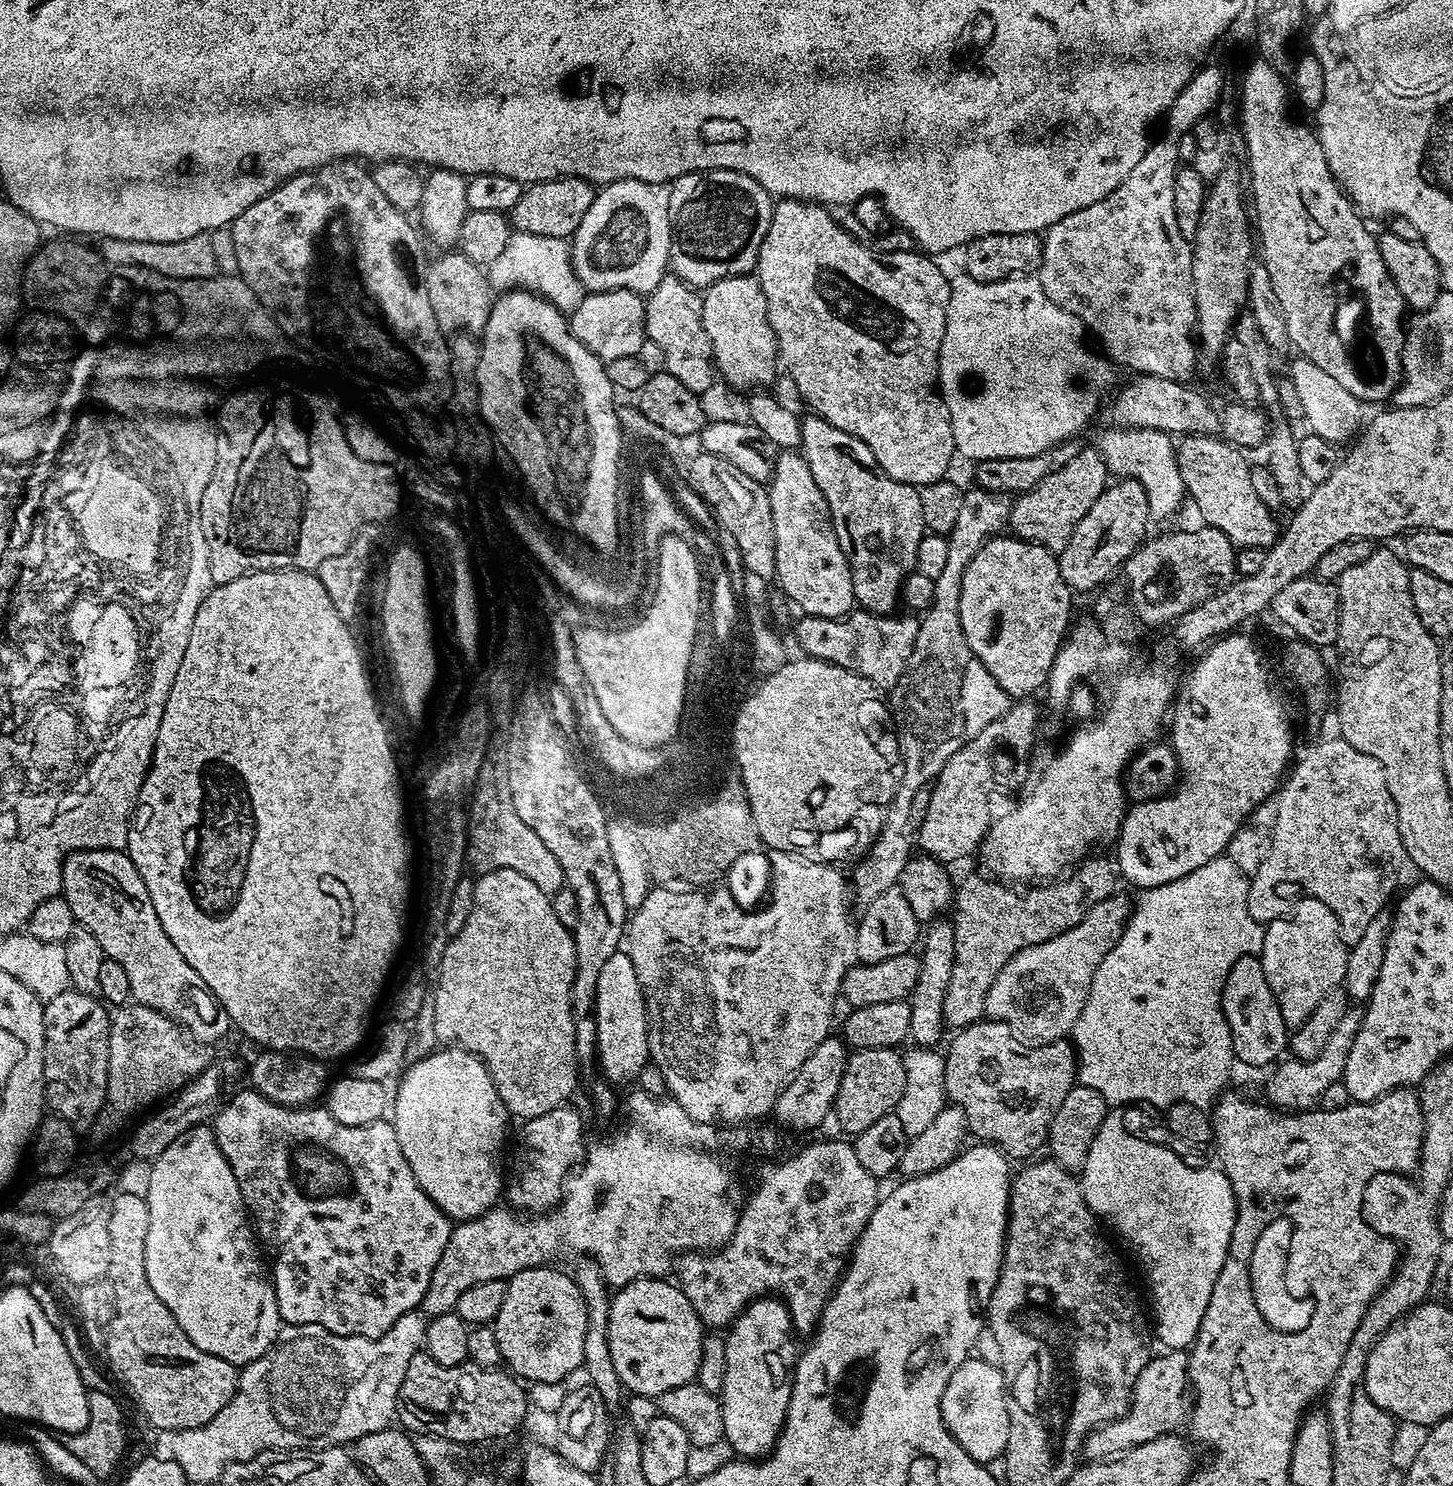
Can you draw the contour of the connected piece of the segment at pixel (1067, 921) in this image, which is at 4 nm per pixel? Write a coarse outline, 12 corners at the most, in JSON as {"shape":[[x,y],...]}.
{"shape":[[1109,857],[1024,891],[954,892],[944,1022],[967,1028],[1014,954],[1078,926],[1117,891]]}

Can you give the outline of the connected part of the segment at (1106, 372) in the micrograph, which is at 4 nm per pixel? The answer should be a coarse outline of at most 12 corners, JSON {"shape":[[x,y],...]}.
{"shape":[[1031,275],[950,280],[957,453],[1079,437],[1117,369]]}

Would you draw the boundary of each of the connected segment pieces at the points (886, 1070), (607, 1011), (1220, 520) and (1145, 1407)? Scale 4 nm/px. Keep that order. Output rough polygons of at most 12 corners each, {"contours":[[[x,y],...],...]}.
{"contours":[[[894,1048],[855,1049],[834,1120],[849,1137],[895,1113],[906,1090]],[[621,950],[602,968],[598,1064],[611,1083],[642,1074],[648,1007]],[[1188,434],[1176,461],[1209,528],[1237,549],[1272,547],[1274,512],[1250,464],[1216,434]],[[1188,1352],[1142,1366],[1124,1416],[1093,1428],[1085,1461],[1177,1431],[1190,1408]]]}

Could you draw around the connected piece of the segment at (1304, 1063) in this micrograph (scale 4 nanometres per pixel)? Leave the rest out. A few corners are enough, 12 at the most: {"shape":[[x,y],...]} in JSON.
{"shape":[[1349,1007],[1322,1054],[1288,1058],[1268,1080],[1276,1110],[1315,1109],[1343,1081],[1363,1021]]}

